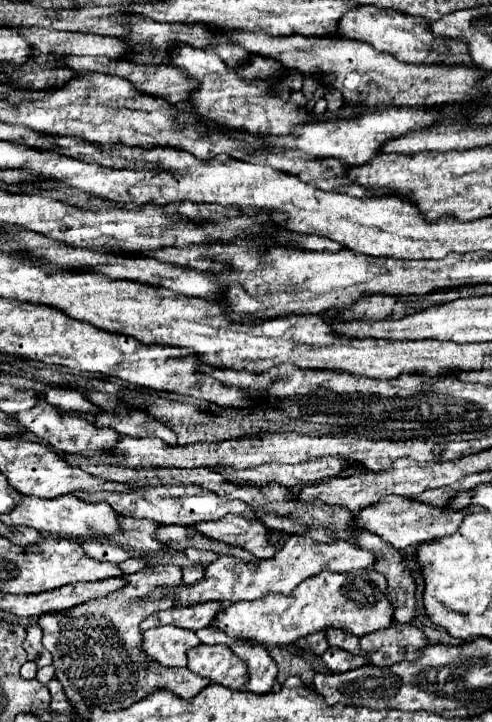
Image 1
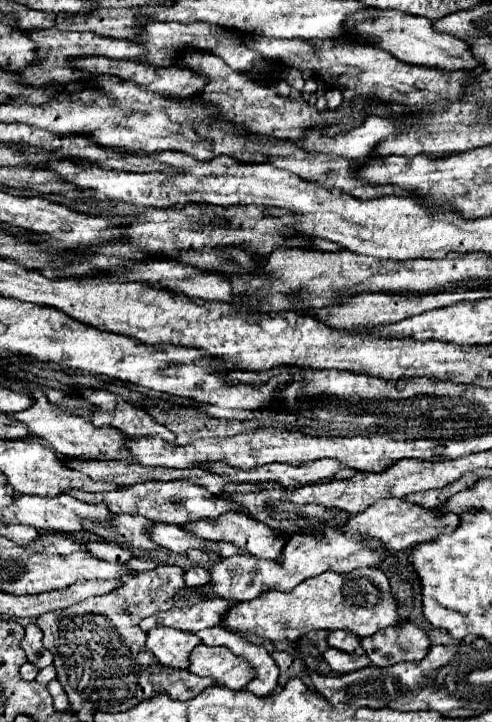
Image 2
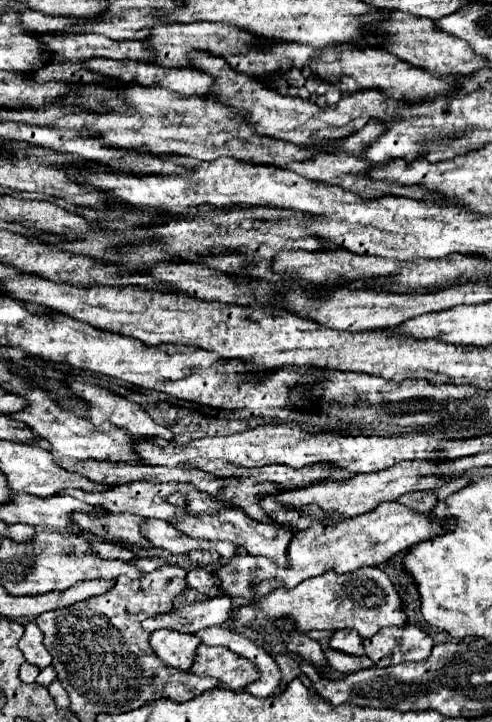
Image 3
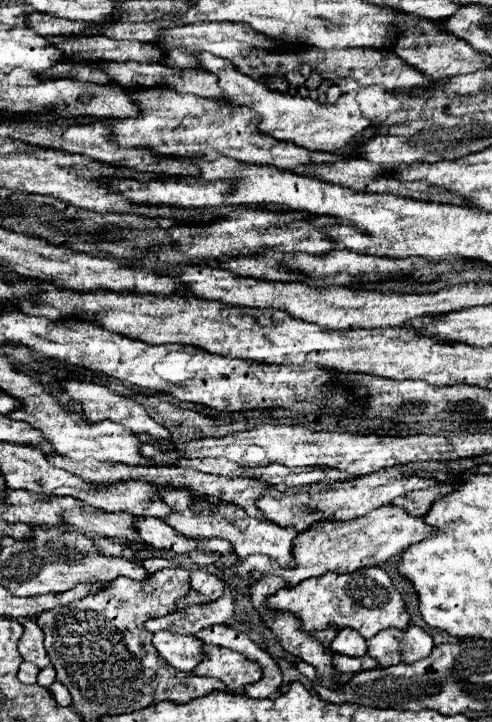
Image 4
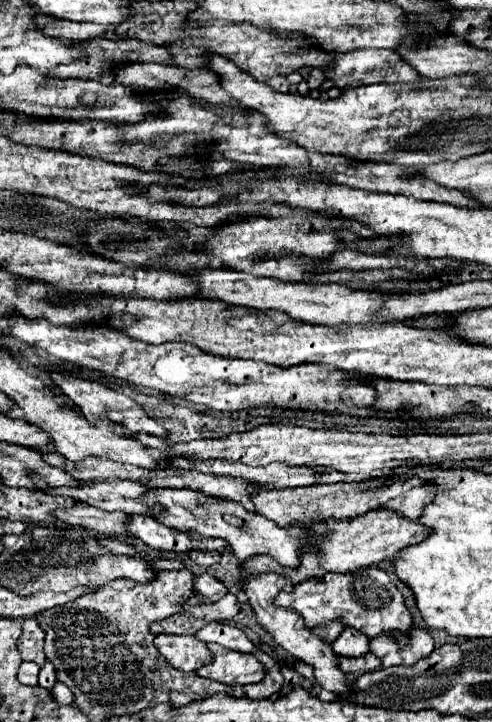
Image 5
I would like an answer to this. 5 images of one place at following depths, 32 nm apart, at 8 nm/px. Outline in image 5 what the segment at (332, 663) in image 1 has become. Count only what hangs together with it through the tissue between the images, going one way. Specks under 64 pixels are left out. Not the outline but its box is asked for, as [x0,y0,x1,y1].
[338,654,380,676]

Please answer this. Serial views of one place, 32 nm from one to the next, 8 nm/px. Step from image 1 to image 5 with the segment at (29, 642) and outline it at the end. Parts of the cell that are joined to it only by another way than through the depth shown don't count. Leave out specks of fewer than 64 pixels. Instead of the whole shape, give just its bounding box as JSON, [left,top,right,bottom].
[18,618,46,666]

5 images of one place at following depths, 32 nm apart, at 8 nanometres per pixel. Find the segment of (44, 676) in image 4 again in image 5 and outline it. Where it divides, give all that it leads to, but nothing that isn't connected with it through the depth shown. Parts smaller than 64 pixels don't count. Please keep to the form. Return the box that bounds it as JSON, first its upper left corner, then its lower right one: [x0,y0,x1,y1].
[38,662,56,690]

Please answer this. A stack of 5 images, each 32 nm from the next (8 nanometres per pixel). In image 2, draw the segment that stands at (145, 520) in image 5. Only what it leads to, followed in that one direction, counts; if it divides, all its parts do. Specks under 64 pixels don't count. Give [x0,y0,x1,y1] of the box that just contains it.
[152,522,210,552]

